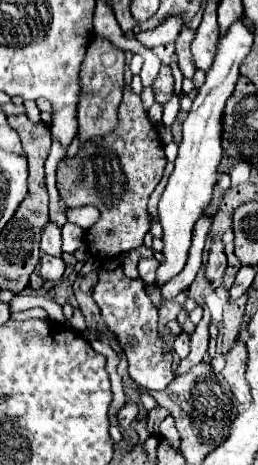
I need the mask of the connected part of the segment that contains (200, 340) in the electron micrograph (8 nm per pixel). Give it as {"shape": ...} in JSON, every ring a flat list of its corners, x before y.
{"shape":[[200,302,200,306,204,308,204,316,202,316,200,324,194,328,194,332,190,334,192,352,190,352,190,354,180,362,180,366,178,366,176,374,184,374,184,372,188,372,192,366,200,364,200,362,202,362,202,358,204,358,204,354,206,354,206,350,208,350,208,340,210,340,208,326,210,326,212,318,210,318,210,310,208,310,208,306,206,306,204,302]]}

